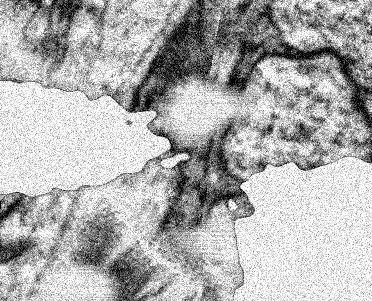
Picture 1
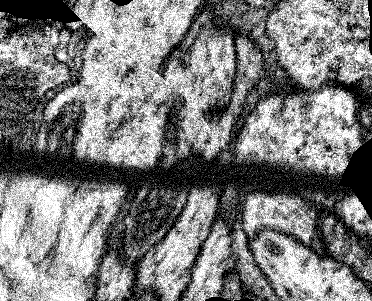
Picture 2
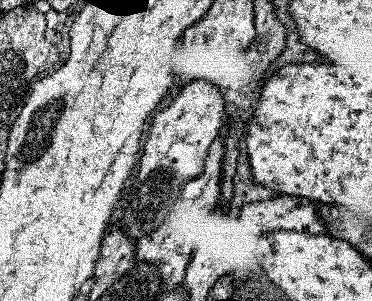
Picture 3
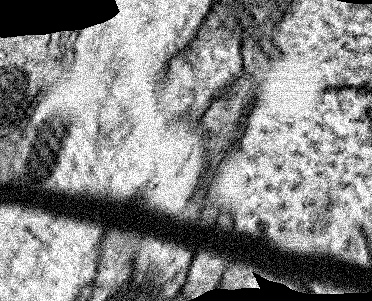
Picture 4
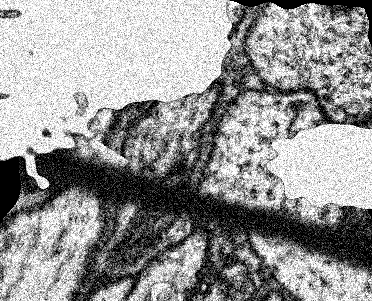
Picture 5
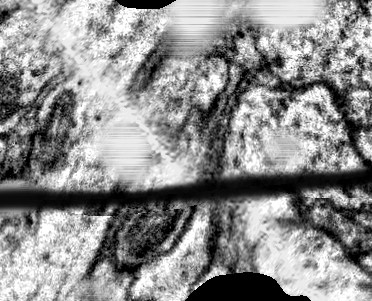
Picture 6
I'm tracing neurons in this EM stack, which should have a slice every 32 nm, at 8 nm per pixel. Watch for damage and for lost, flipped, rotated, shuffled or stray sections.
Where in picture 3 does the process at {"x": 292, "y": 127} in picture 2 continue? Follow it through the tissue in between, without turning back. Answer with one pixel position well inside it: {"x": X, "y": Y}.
{"x": 323, "y": 131}

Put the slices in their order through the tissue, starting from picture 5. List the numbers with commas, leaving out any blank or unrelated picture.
5, 1, 6, 2, 4, 3

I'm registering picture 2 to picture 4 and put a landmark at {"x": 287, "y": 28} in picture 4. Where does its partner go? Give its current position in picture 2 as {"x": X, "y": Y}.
{"x": 282, "y": 17}

